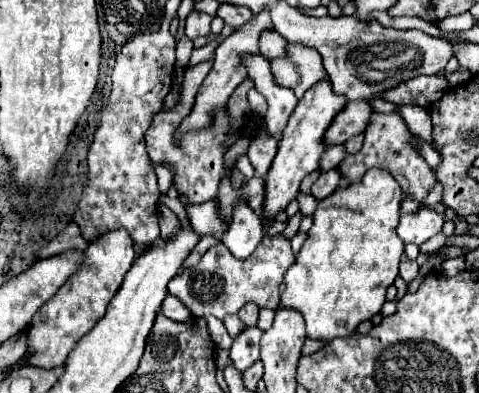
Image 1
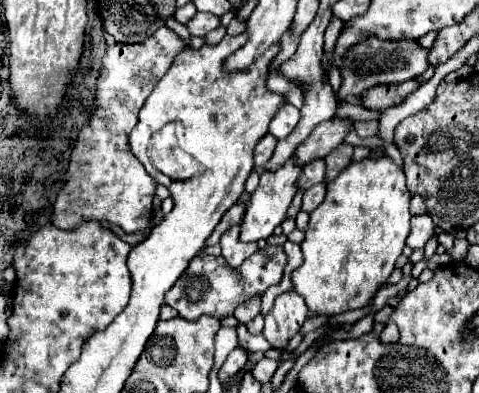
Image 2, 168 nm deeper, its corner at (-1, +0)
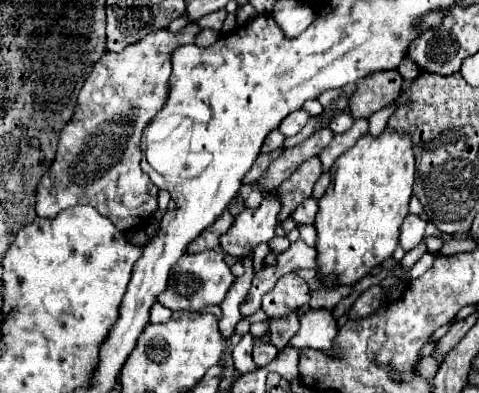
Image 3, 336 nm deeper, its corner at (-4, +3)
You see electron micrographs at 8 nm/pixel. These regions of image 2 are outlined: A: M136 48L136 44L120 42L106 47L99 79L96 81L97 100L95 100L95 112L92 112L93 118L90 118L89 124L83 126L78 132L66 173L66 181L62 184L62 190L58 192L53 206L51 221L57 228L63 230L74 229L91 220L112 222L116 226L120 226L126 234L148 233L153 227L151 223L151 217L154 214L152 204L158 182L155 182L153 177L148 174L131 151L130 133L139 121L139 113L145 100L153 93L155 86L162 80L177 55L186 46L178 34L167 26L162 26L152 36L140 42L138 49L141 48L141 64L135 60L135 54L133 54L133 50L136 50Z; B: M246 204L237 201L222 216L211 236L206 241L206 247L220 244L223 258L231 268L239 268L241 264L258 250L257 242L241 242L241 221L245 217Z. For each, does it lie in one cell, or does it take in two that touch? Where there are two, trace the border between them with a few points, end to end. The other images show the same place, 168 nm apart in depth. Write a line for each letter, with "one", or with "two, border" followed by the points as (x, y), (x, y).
A: one
B: two, border (240, 225), (238, 223), (232, 225), (219, 238), (219, 242)

